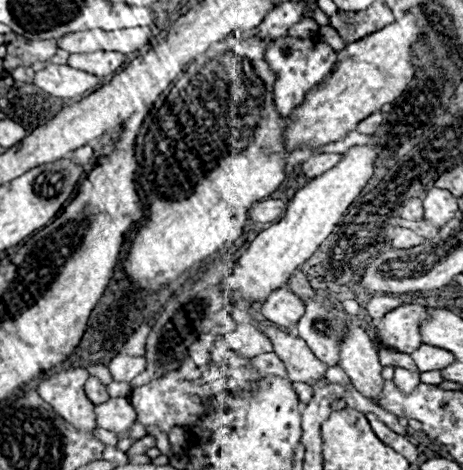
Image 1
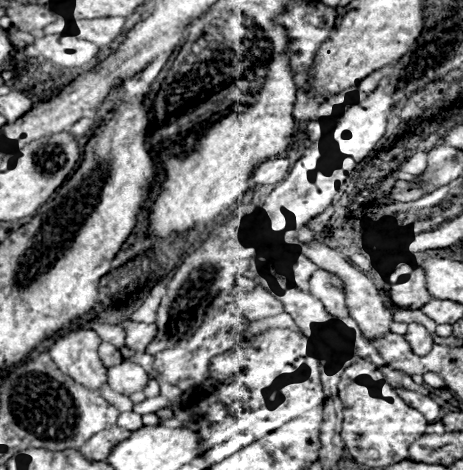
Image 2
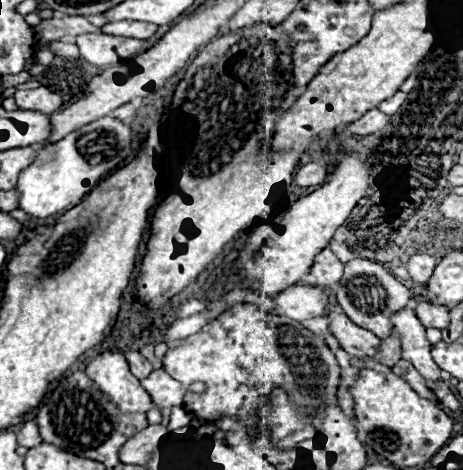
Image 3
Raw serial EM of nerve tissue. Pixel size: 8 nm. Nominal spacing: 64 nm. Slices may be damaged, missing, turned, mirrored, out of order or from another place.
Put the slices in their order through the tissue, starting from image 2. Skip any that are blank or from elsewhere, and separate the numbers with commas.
2, 1, 3

